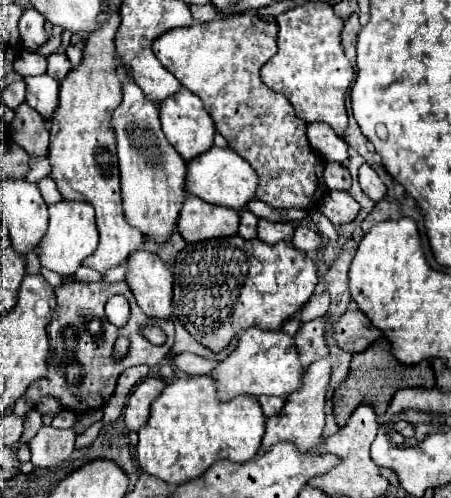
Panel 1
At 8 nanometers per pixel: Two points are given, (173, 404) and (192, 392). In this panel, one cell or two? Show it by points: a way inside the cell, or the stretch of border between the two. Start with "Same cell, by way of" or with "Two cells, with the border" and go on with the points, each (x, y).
Same cell, by way of (185, 401)

